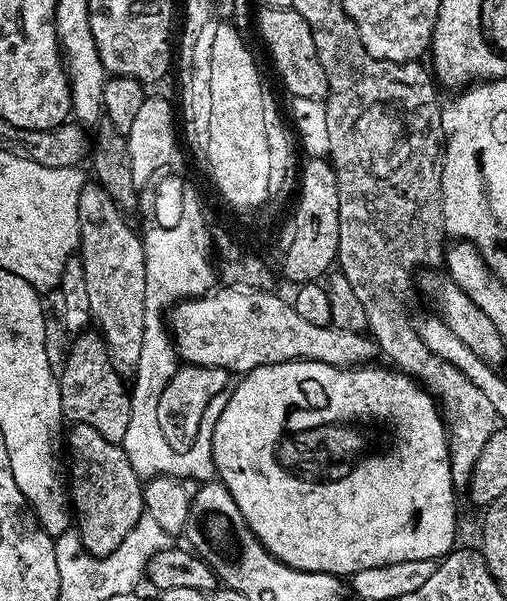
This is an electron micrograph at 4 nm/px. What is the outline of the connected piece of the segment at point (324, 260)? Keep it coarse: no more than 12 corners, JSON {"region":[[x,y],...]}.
{"region":[[327,158],[298,175],[300,200],[280,239],[292,285],[338,259],[338,181]]}

